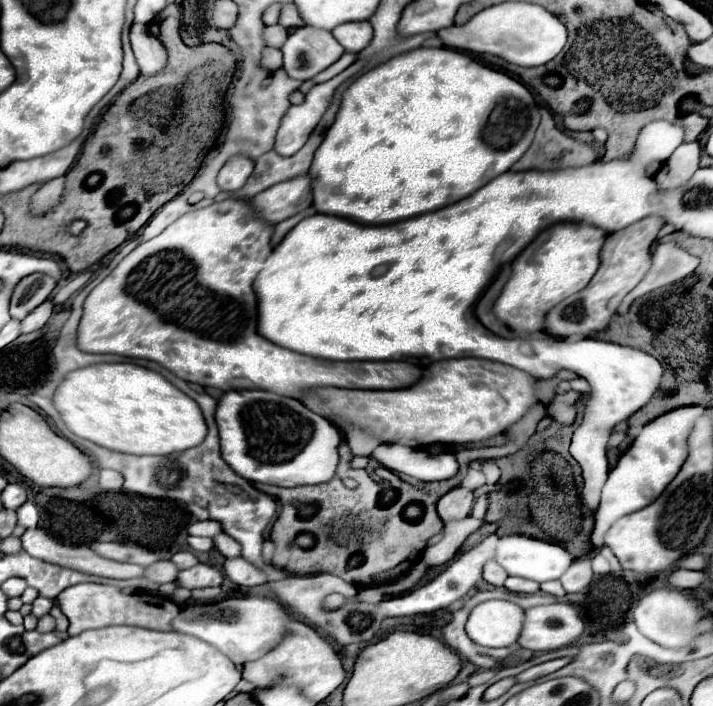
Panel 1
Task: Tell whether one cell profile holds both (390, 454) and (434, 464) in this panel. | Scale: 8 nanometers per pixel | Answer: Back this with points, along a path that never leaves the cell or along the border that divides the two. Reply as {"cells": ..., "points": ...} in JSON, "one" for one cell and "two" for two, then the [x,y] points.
{"cells":"one","points":[[412,466]]}

